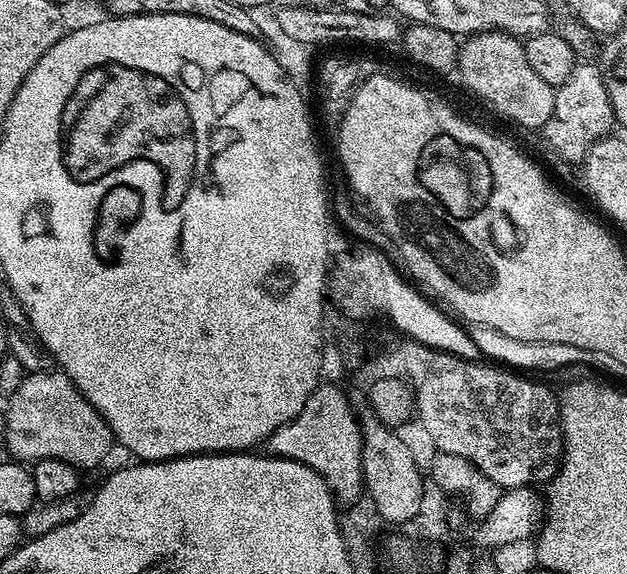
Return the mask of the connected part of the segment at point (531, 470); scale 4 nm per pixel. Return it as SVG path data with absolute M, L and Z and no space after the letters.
M436 354L429 365L429 372L415 385L414 412L418 420L420 416L420 424L432 439L437 453L466 458L501 490L540 486L551 480L560 469L564 454L564 431L560 429L560 406L554 392L552 396L550 389L532 380L535 379L504 366Z

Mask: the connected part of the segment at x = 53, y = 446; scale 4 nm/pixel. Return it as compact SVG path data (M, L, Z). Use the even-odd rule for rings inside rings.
M49 370L44 372L29 372L25 375L14 392L7 397L8 413L4 416L4 440L8 443L8 448L13 452L15 459L20 462L35 462L38 460L65 460L68 464L73 464L78 470L84 468L96 468L114 449L114 437L110 426L82 398L78 386L67 374L59 370Z

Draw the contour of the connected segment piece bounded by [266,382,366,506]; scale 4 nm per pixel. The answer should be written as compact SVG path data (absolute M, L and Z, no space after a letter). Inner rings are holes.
M324 382L306 398L306 406L289 424L283 424L266 441L269 456L297 460L314 470L328 483L328 489L341 505L351 506L365 491L362 468L360 422L350 396L336 382Z

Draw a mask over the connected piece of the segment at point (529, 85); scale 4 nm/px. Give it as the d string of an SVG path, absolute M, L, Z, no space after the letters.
M477 32L460 46L458 77L476 96L481 96L496 112L524 128L543 129L554 110L554 89L526 62L523 43L509 32Z

